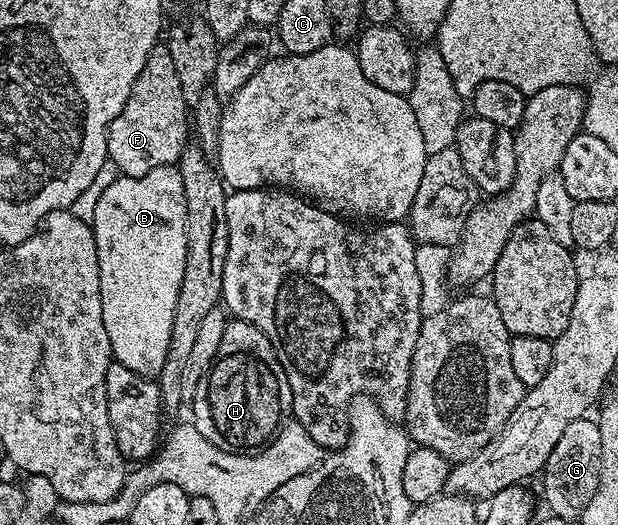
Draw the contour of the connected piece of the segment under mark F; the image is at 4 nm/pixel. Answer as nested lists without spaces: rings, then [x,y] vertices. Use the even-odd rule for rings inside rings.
[[[158,43],[151,55],[147,55],[147,63],[143,63],[143,71],[139,71],[131,95],[127,95],[127,103],[123,103],[123,111],[111,123],[107,135],[108,160],[114,161],[126,177],[147,175],[155,167],[176,166],[190,137],[191,113],[184,103],[171,51],[165,43]]]

